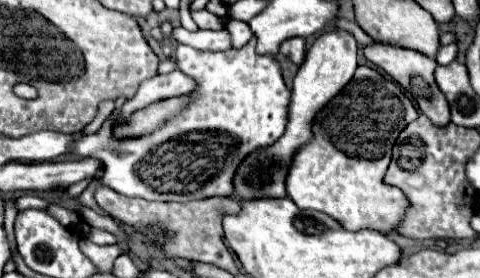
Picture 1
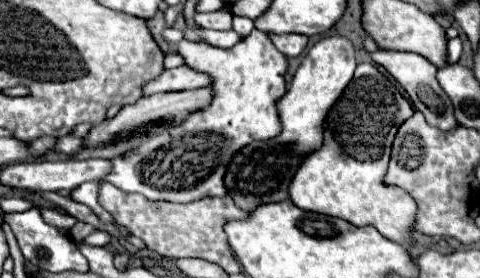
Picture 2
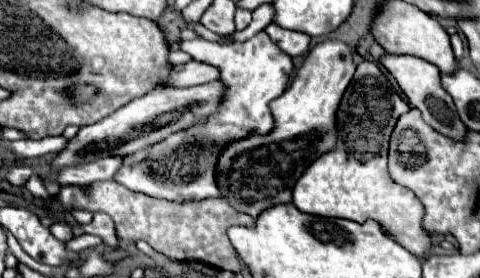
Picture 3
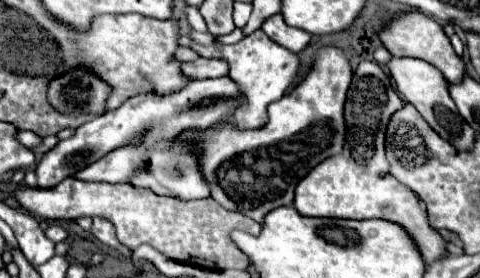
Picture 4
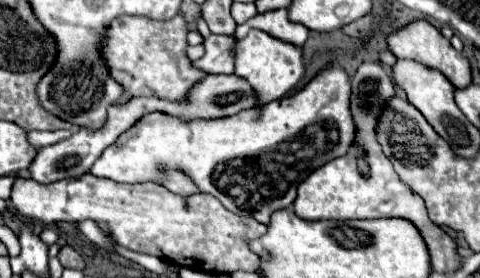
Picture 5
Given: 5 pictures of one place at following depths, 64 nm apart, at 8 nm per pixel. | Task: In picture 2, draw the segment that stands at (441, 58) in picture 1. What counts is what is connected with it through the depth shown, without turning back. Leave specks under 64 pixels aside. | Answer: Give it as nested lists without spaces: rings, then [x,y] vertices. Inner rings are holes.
[[[459,37],[452,38],[448,42],[448,62],[458,62],[462,54],[462,41]]]

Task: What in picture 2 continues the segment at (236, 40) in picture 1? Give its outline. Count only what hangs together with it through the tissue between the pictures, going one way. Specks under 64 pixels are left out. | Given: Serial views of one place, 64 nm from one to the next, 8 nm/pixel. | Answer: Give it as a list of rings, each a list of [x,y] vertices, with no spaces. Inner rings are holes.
[[[234,16],[234,30],[240,34],[240,36],[248,36],[254,28],[254,22],[246,16]]]

